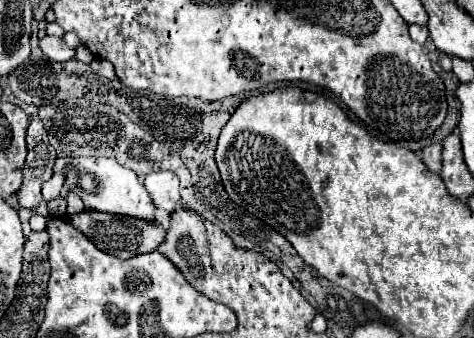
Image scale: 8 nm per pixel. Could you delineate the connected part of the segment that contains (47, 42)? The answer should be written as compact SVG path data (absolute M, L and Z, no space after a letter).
M43 37L41 41L39 41L39 47L41 47L41 51L49 57L49 59L53 59L53 61L69 61L69 59L73 59L75 57L75 51L73 49L69 49L67 45L65 45L65 41L63 39L59 39L59 37Z

